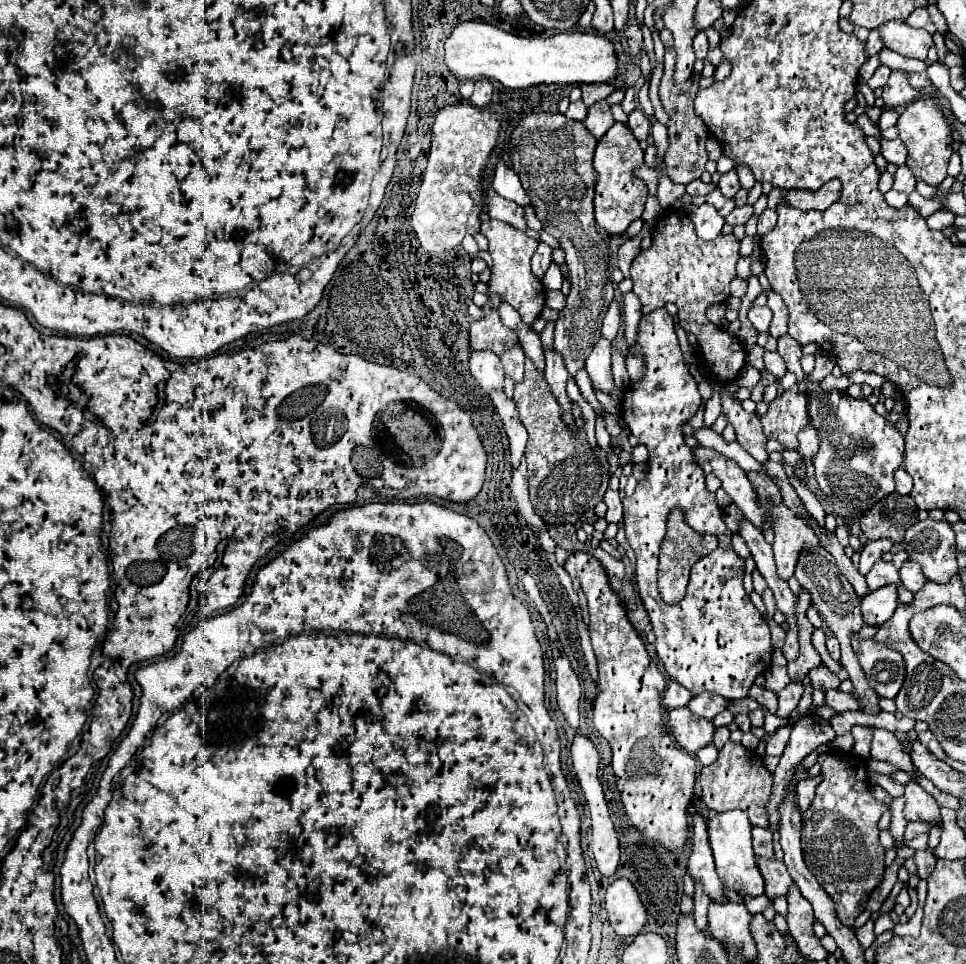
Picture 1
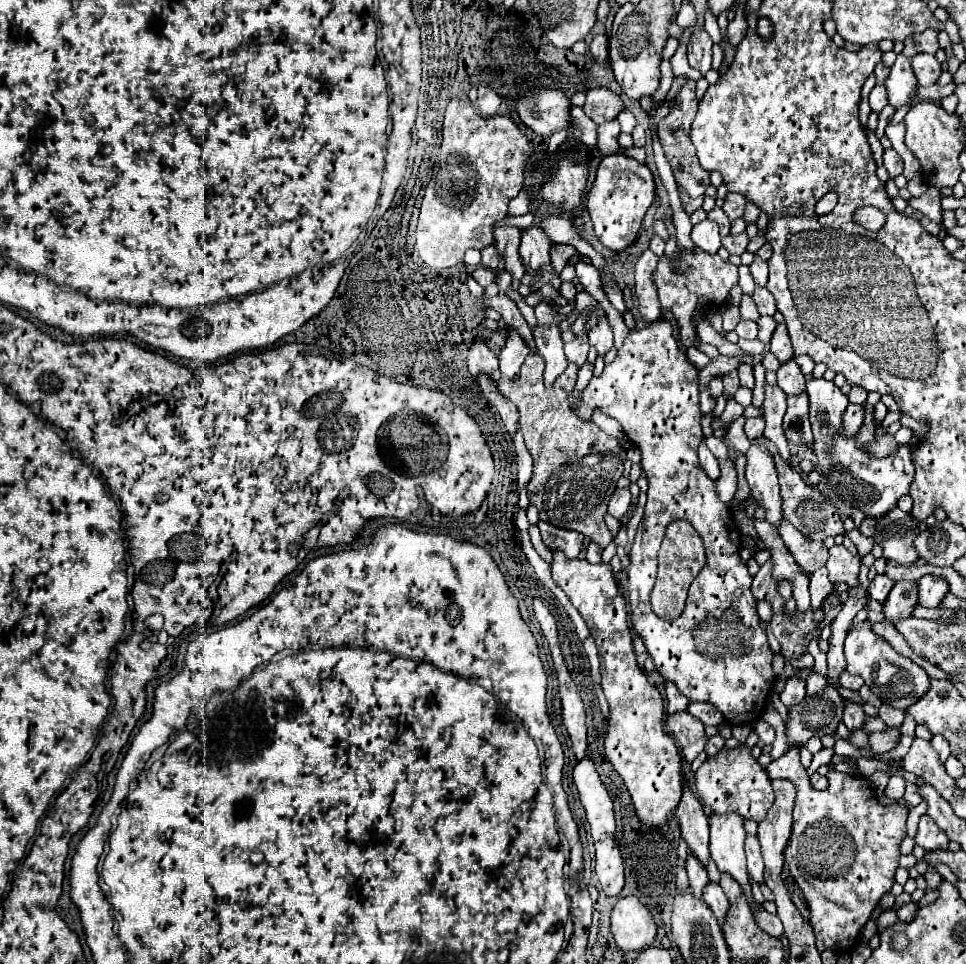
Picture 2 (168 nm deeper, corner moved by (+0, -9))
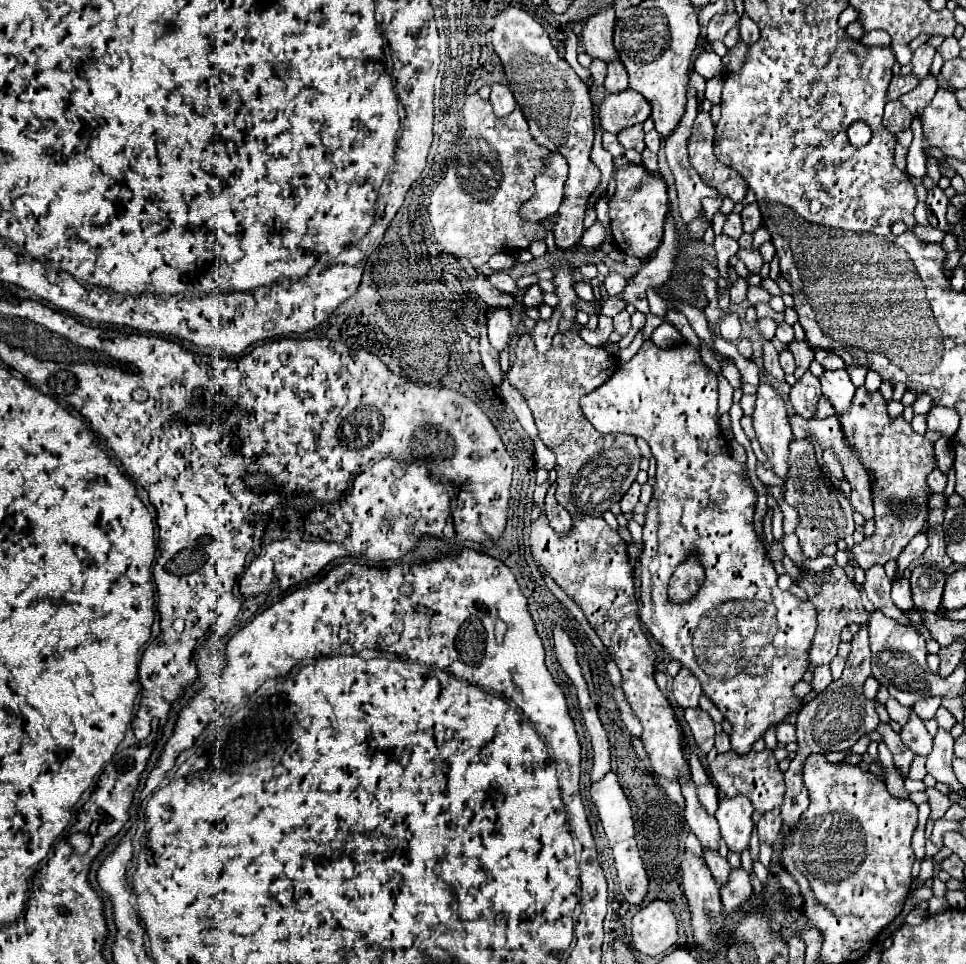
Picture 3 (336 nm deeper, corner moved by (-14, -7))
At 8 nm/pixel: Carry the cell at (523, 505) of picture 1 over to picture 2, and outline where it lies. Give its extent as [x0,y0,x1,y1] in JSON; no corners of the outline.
[514,430,532,490]

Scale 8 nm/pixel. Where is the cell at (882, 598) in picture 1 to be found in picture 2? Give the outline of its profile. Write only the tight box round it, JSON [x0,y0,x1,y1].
[884,582,918,624]

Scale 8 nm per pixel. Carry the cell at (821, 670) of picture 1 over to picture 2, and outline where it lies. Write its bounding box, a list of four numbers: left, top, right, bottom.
[842,700,866,730]

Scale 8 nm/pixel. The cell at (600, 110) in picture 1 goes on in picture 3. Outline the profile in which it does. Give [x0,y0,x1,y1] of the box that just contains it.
[618,126,646,152]

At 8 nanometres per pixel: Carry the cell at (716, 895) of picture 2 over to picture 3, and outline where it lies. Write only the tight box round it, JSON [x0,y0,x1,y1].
[704,848,730,884]

